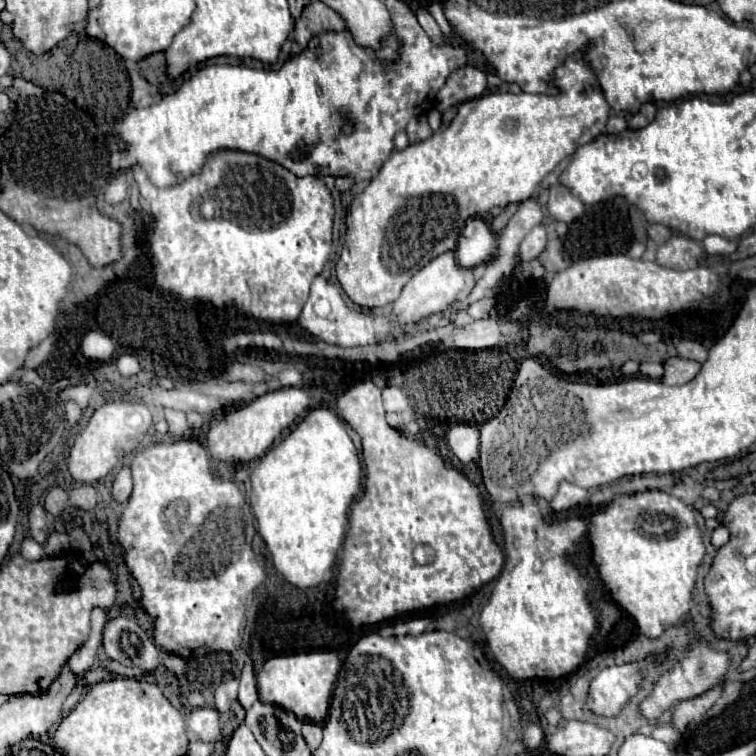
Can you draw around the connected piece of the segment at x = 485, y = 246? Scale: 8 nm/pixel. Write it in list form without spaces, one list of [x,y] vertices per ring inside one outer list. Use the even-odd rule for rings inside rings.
[[[471,217],[465,223],[455,247],[455,259],[459,267],[473,269],[491,261],[497,253],[497,234],[483,217]]]

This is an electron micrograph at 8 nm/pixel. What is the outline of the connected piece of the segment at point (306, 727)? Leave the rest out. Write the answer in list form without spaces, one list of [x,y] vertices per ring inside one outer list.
[[[303,721],[301,729],[303,729],[303,737],[305,737],[307,745],[311,747],[311,751],[315,751],[321,743],[321,725],[313,723],[313,721]]]

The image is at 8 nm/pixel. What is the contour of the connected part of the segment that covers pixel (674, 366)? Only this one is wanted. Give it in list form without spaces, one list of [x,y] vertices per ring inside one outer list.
[[[671,357],[663,363],[665,367],[665,373],[663,373],[663,383],[667,385],[683,385],[687,381],[691,381],[699,369],[701,369],[701,363],[697,361],[689,361],[689,359],[681,359],[681,357]]]

